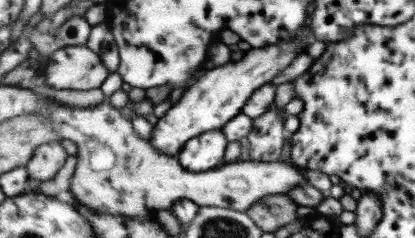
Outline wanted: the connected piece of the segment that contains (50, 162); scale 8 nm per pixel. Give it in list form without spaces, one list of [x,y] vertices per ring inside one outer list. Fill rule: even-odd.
[[[62,141],[40,145],[27,165],[30,177],[39,181],[54,179],[58,171],[66,165],[68,155]]]

